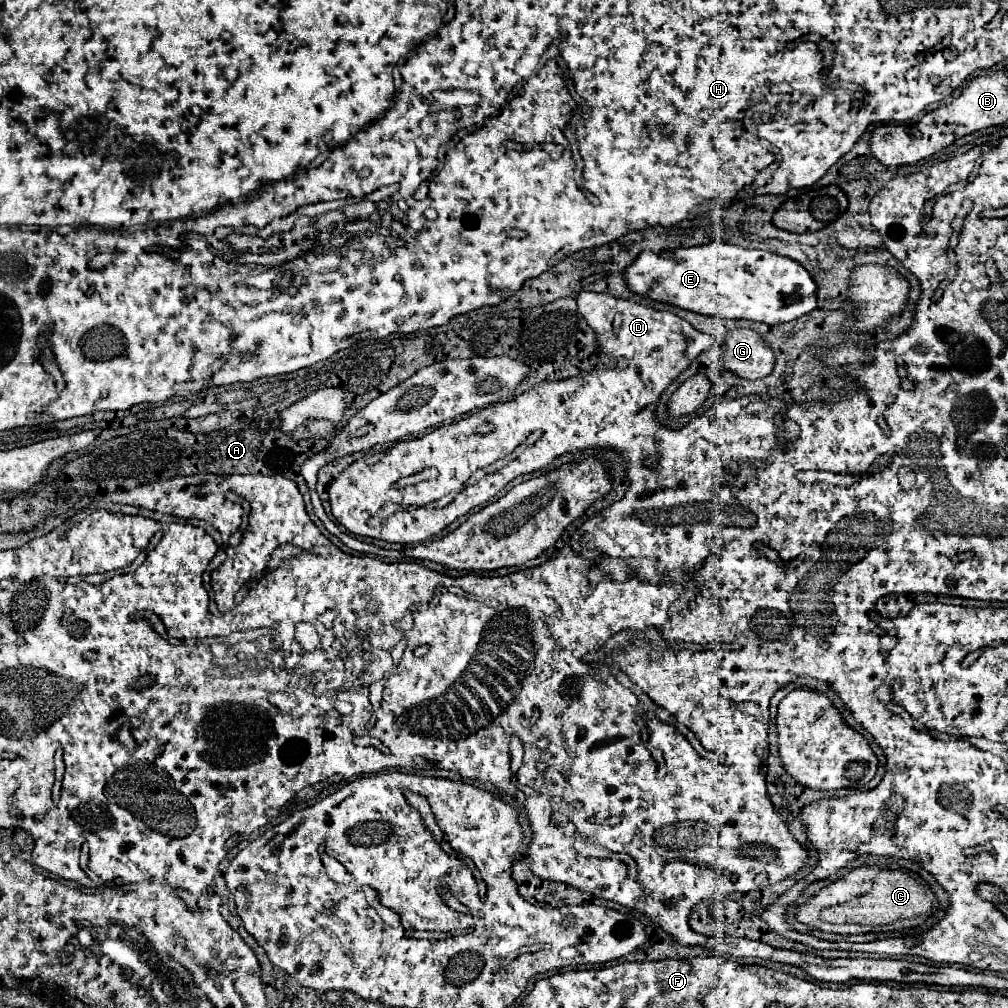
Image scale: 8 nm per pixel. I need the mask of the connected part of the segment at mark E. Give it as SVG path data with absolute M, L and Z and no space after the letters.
M710 242L694 248L678 248L670 256L660 256L650 250L642 252L626 270L626 284L632 292L646 296L650 300L668 302L672 306L720 318L744 318L764 324L792 322L816 308L816 284L808 270L792 258L778 256L766 250L748 250L740 246L730 246L724 242Z

